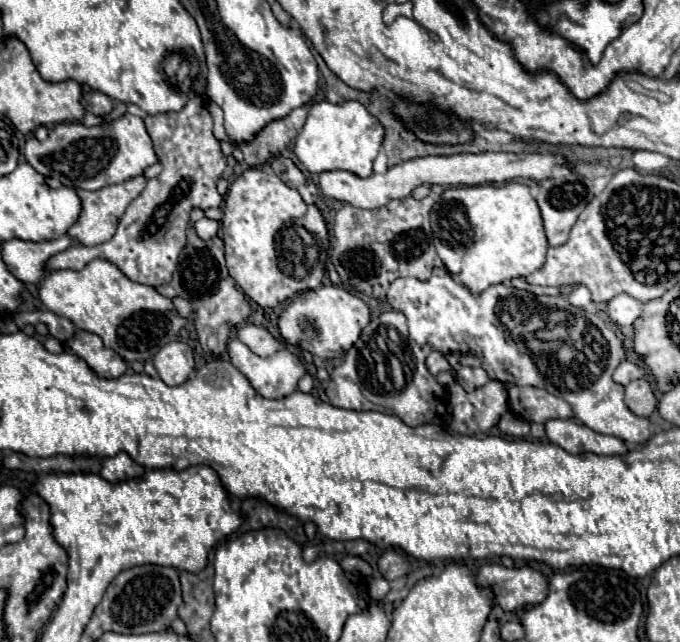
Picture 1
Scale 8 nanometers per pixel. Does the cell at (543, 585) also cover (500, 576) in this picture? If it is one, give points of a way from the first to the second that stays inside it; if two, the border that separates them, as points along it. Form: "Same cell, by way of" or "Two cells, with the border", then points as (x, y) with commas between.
Same cell, by way of (512, 572)

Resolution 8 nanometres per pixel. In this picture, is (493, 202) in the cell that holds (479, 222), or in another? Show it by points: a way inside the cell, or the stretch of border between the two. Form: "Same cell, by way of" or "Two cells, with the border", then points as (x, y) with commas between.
Same cell, by way of (481, 210)

